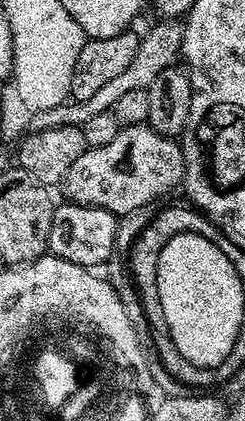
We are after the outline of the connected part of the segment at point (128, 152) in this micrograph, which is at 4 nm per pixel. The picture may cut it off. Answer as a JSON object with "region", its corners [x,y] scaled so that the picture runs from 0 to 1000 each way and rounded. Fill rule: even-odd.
{"region":[[[604,295],[518,299],[453,333],[453,342],[371,347],[290,390],[257,435],[261,468],[343,489],[437,494],[457,508],[506,513],[588,494],[653,461],[743,439],[755,382],[722,328],[633,314]]]}

